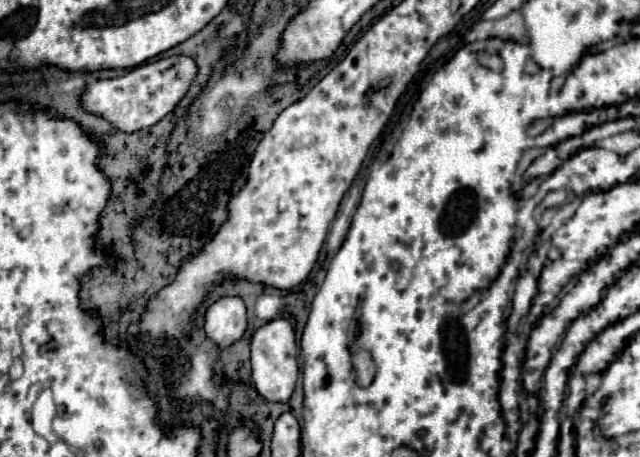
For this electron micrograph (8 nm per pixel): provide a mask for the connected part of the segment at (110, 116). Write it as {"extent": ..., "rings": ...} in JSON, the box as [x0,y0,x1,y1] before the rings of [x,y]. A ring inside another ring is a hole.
{"extent":[82,55,196,133],"rings":[[[186,55],[158,59],[154,63],[138,65],[130,73],[116,79],[100,79],[86,85],[82,93],[82,107],[90,115],[106,119],[118,131],[134,133],[158,123],[166,113],[174,111],[180,99],[186,95],[192,79],[196,77],[196,63]]]}

